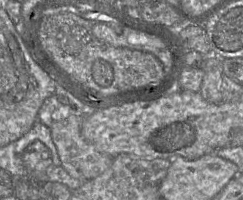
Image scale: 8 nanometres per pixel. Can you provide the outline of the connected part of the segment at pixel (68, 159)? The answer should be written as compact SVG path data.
M71 114L64 120L53 122L49 128L61 166L73 178L87 181L107 170L113 157L98 151L82 136L83 117Z

